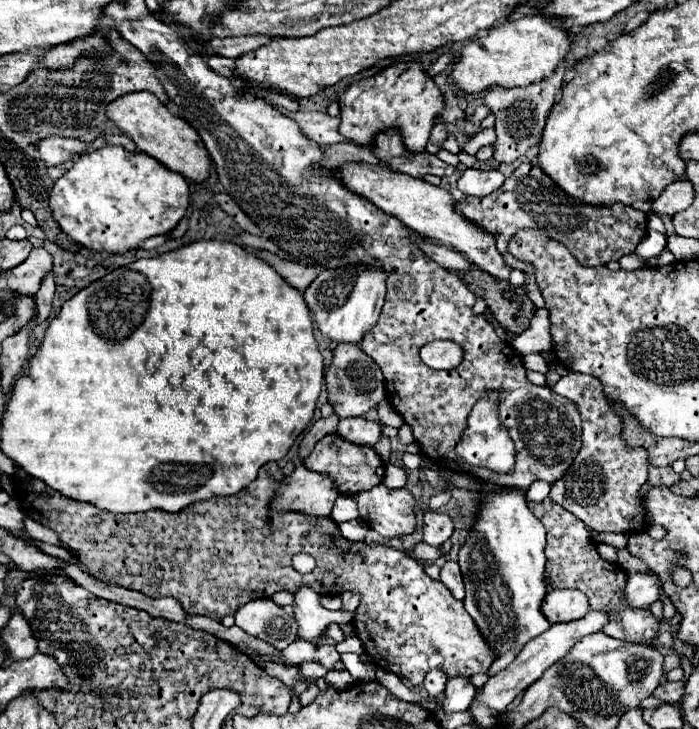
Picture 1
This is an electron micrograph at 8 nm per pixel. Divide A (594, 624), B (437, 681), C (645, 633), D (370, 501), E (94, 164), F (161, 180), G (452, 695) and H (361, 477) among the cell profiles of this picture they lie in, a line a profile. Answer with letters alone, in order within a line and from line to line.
A
B
C
D
E F
G
H

